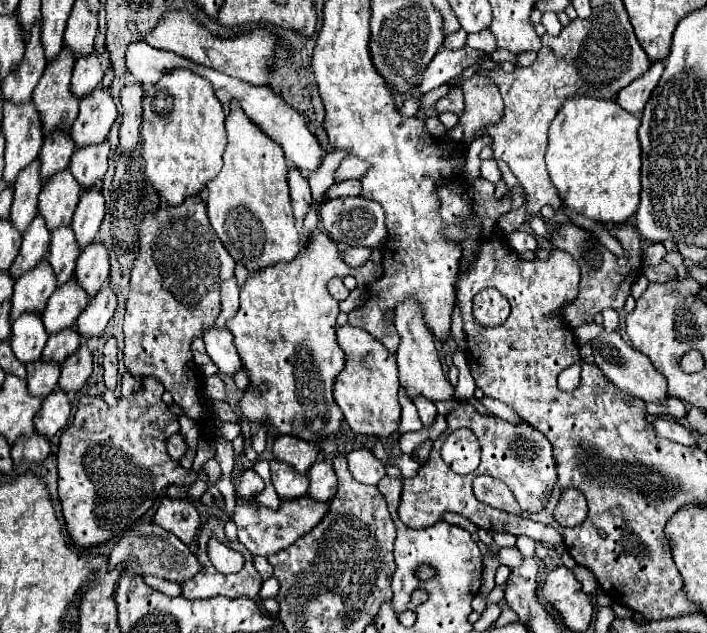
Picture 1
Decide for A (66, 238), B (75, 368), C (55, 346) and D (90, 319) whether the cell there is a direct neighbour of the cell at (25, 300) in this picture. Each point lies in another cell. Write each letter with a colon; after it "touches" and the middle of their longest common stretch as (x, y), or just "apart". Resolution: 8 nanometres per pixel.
A: touches (53, 270)
B: apart
C: apart
D: apart

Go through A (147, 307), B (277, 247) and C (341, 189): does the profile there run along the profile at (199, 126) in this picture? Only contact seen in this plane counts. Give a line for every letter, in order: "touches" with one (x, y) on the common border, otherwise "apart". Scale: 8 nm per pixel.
A: touches (183, 200)
B: touches (223, 152)
C: apart

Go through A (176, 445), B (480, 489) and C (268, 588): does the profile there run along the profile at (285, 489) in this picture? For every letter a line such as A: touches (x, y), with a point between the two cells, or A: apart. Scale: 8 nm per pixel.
A: apart
B: apart
C: apart

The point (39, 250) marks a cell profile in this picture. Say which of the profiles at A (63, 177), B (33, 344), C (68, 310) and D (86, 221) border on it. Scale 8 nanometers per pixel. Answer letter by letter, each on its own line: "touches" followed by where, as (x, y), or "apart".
A: touches (45, 221)
B: apart
C: apart
D: apart

